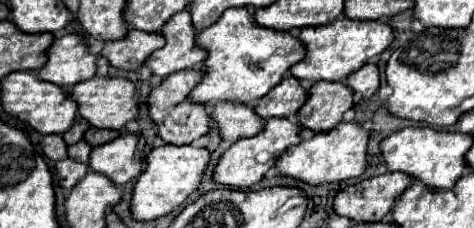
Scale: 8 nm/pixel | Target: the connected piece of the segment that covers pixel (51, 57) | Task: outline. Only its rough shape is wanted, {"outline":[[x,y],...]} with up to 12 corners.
{"outline":[[67,33],[37,77],[71,89],[95,77],[95,55]]}

